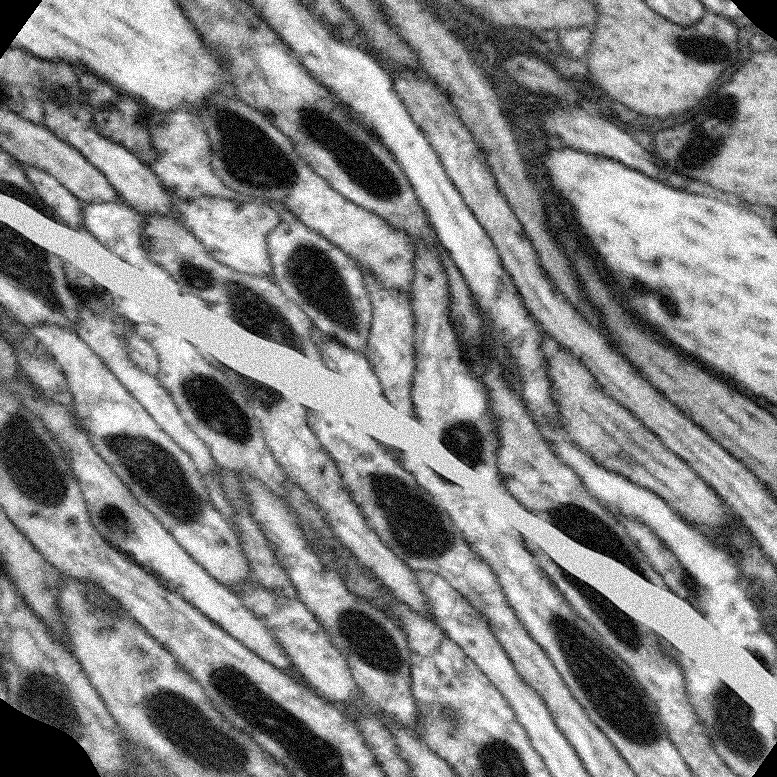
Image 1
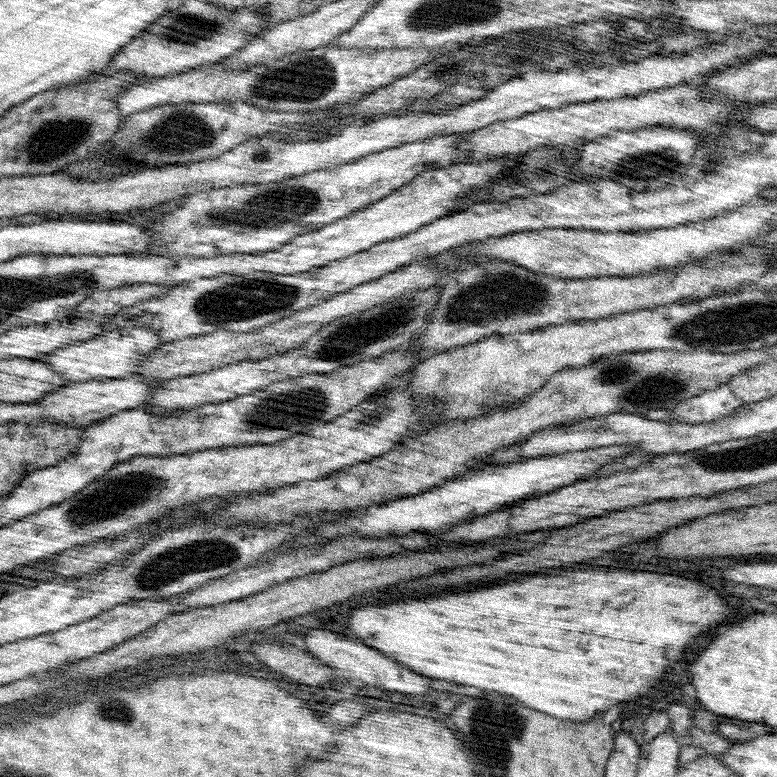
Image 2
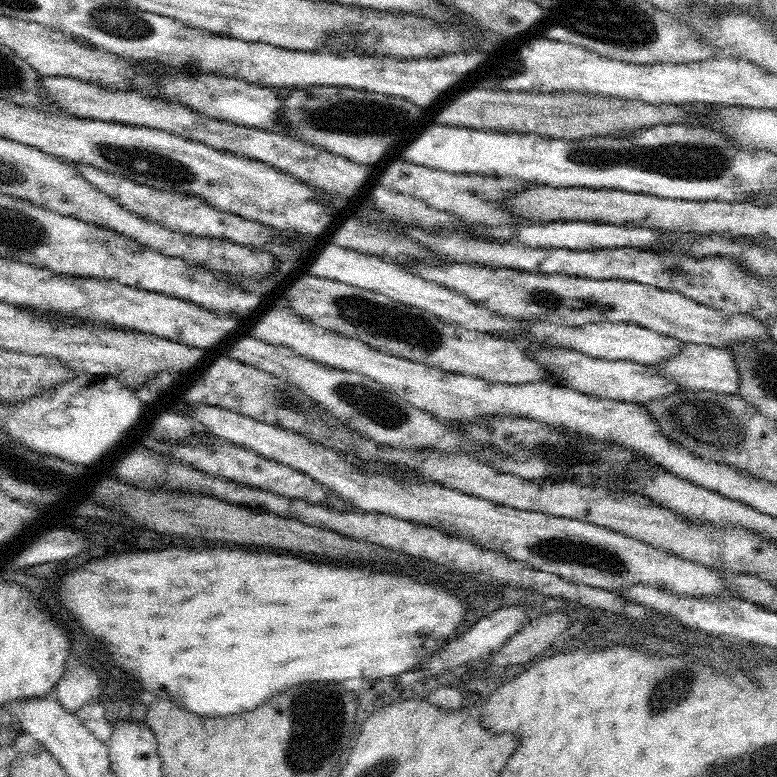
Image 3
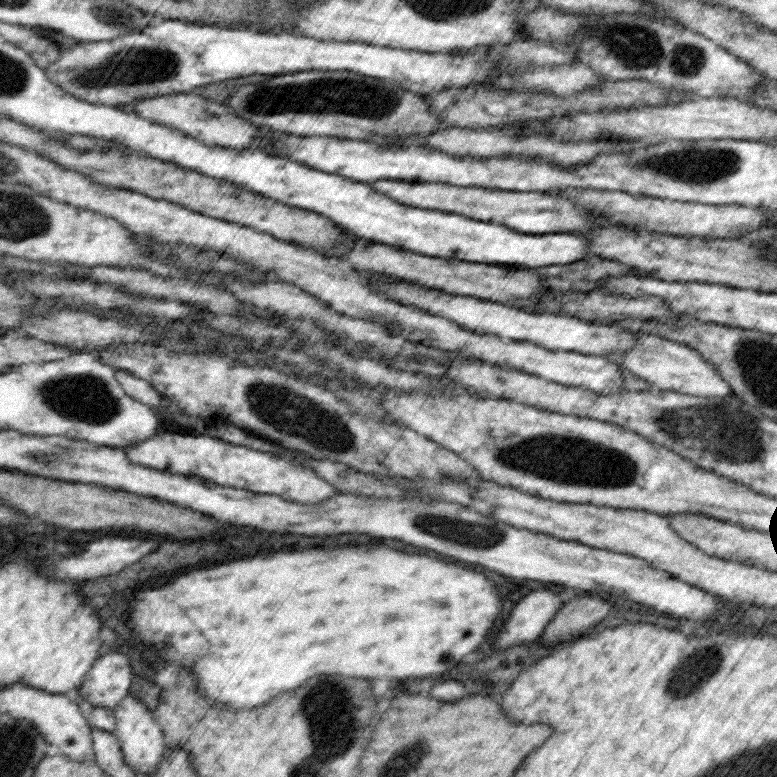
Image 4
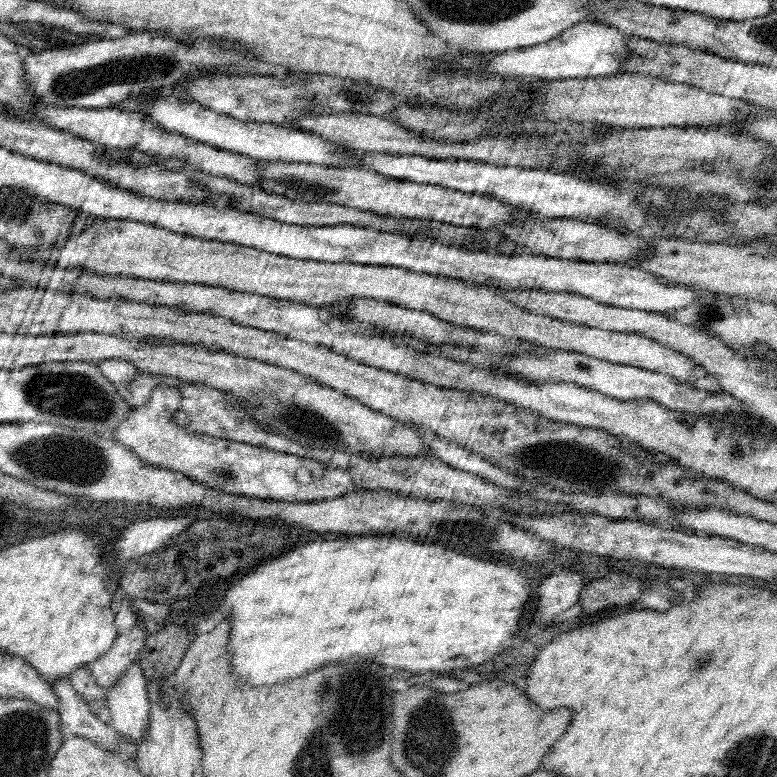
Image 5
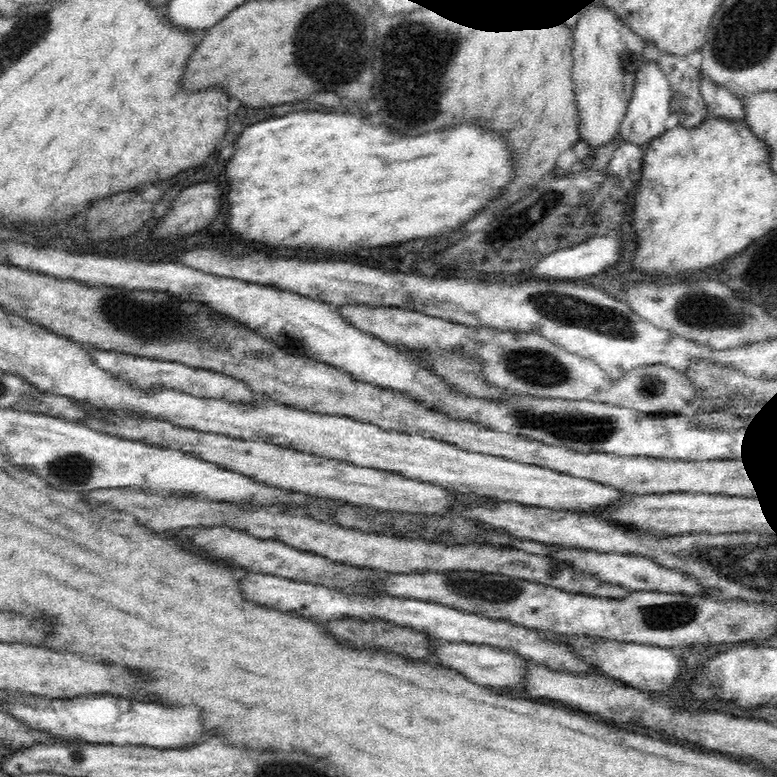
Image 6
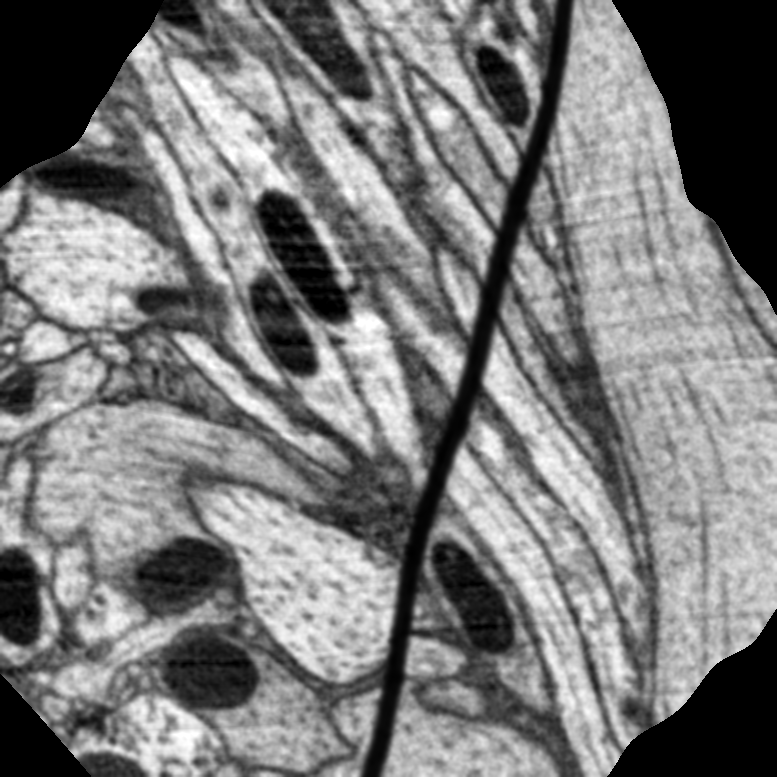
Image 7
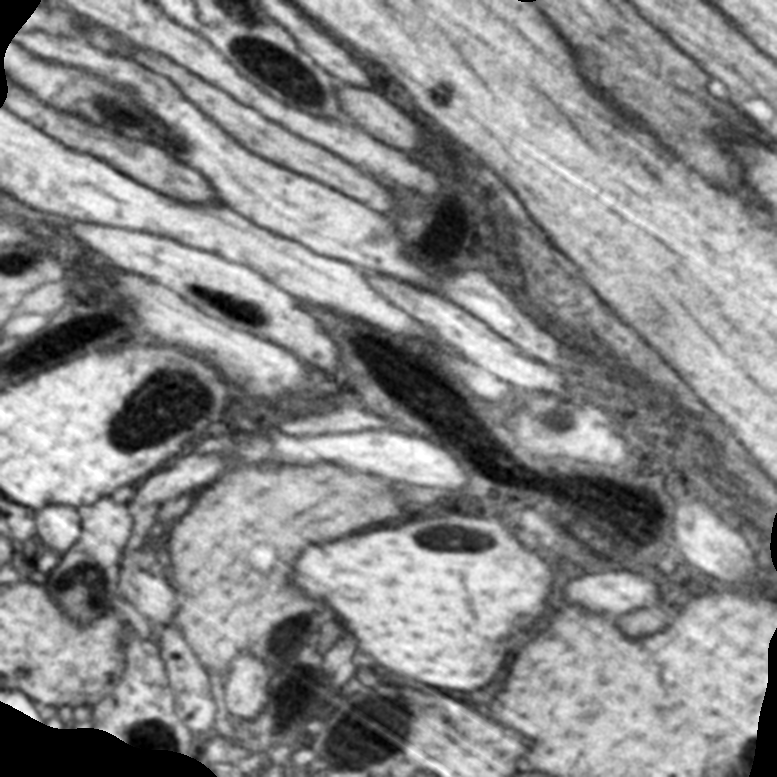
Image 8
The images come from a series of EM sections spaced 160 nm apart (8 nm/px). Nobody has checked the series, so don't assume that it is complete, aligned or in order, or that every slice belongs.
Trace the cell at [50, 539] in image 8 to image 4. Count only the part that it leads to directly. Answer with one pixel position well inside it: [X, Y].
[141, 739]

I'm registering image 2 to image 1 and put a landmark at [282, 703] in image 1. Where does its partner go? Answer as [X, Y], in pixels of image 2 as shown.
[489, 79]

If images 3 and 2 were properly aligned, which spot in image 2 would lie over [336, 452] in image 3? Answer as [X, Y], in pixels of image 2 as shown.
[413, 468]

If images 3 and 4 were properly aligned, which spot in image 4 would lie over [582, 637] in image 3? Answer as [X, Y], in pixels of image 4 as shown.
[586, 641]

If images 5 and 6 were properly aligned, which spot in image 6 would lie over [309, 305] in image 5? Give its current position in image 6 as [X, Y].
[469, 471]

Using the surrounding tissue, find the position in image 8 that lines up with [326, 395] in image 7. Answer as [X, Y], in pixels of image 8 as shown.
[305, 404]

